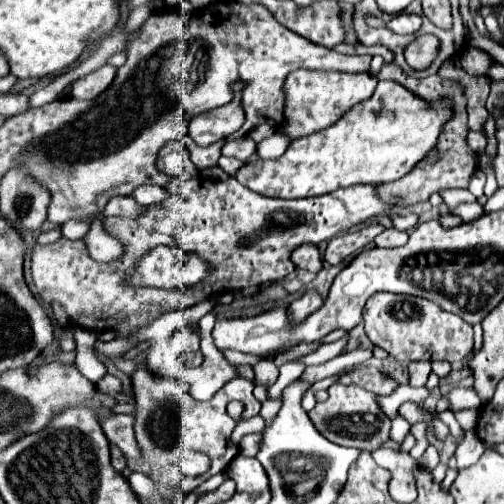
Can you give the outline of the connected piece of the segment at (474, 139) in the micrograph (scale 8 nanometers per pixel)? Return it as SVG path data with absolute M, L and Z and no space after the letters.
M468 130L466 142L468 142L470 150L472 150L472 152L476 152L476 154L484 152L484 148L486 148L486 138L484 138L484 134L482 134L482 132L474 132L474 130Z

